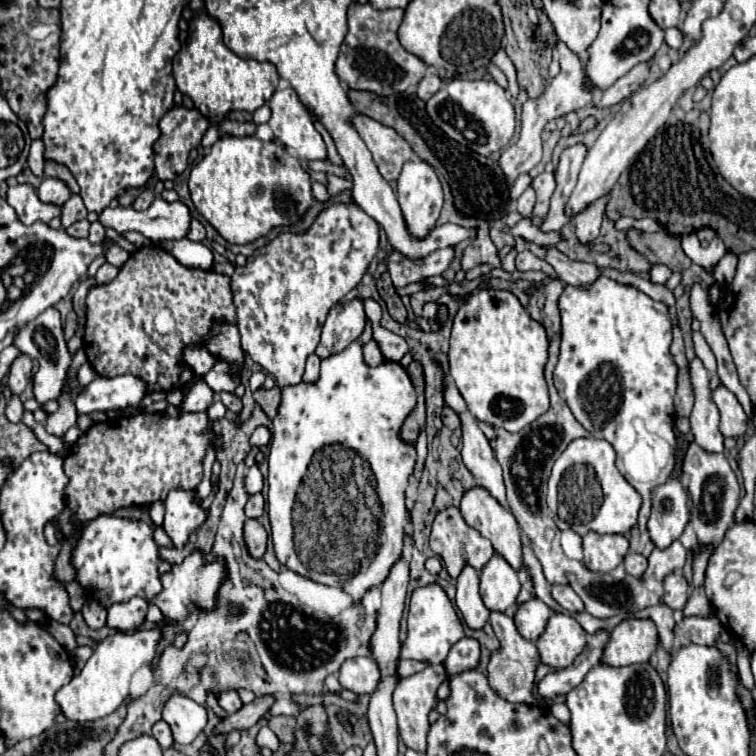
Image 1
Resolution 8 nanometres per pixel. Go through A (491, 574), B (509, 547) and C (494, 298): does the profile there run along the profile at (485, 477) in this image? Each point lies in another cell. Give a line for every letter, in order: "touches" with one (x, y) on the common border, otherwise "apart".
A: apart
B: touches (492, 495)
C: touches (462, 397)

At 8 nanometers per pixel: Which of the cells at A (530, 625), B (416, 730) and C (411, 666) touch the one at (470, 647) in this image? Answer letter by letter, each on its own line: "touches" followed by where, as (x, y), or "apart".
A: apart
B: touches (444, 671)
C: apart

